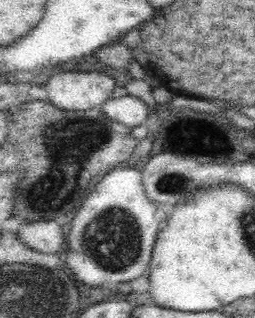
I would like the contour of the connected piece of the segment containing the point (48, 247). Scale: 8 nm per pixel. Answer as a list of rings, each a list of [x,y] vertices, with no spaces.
[[[28,222],[17,228],[18,237],[28,247],[44,254],[57,254],[65,242],[62,228],[54,222]]]

